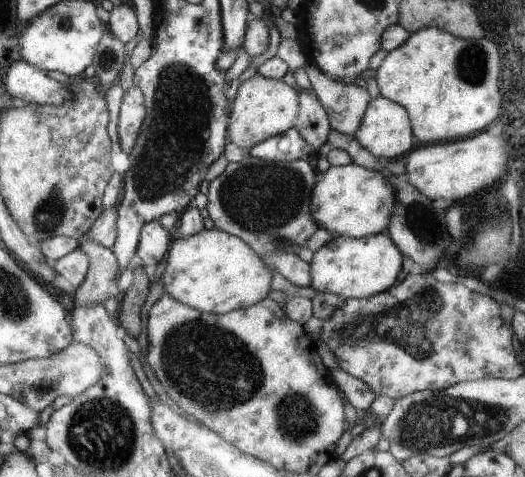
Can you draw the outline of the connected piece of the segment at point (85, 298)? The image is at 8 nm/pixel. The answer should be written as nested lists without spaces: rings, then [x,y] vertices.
[[[89,236],[87,239],[80,242],[79,249],[89,256],[90,266],[83,283],[76,289],[74,307],[94,308],[107,305],[111,299],[120,302],[125,287],[112,248],[93,243]]]

